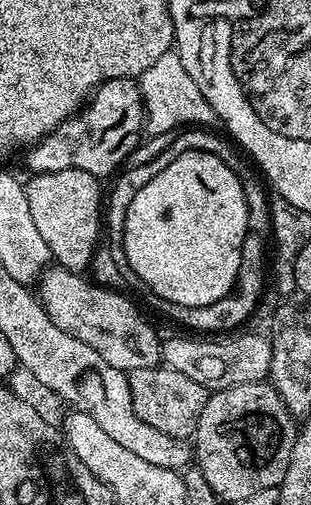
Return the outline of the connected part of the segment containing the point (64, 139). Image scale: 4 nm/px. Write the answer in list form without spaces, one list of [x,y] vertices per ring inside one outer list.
[[[108,79],[93,92],[88,104],[77,114],[28,148],[26,155],[29,156],[25,163],[30,167],[30,172],[38,175],[59,173],[59,169],[83,169],[98,177],[112,176],[136,149],[144,126],[145,106],[138,80]]]

